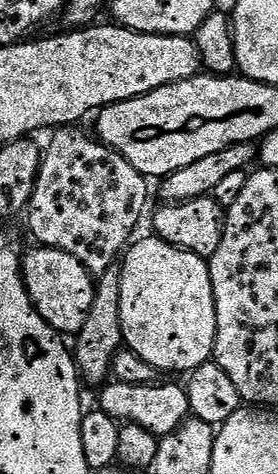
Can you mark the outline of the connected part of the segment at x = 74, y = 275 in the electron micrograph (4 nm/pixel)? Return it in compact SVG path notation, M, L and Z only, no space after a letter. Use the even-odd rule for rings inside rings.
M49 246L36 248L23 258L25 287L33 306L47 320L52 330L62 336L76 336L87 320L87 312L91 312L93 292L95 289L94 275L90 274L75 256L62 250L52 250Z

